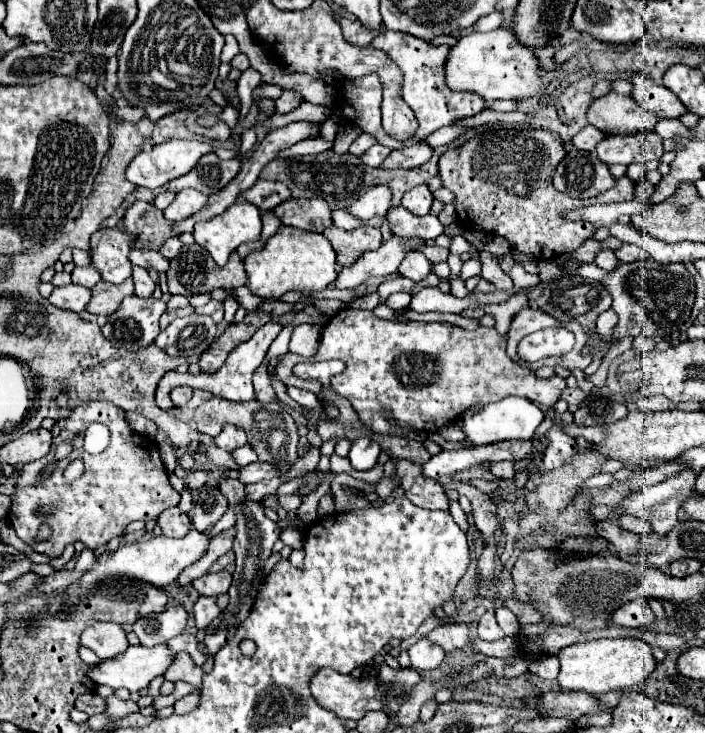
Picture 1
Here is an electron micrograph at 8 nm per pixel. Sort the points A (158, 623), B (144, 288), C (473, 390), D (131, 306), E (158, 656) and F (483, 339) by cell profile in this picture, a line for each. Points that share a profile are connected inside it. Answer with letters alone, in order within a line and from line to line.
A
B
C F
D
E

